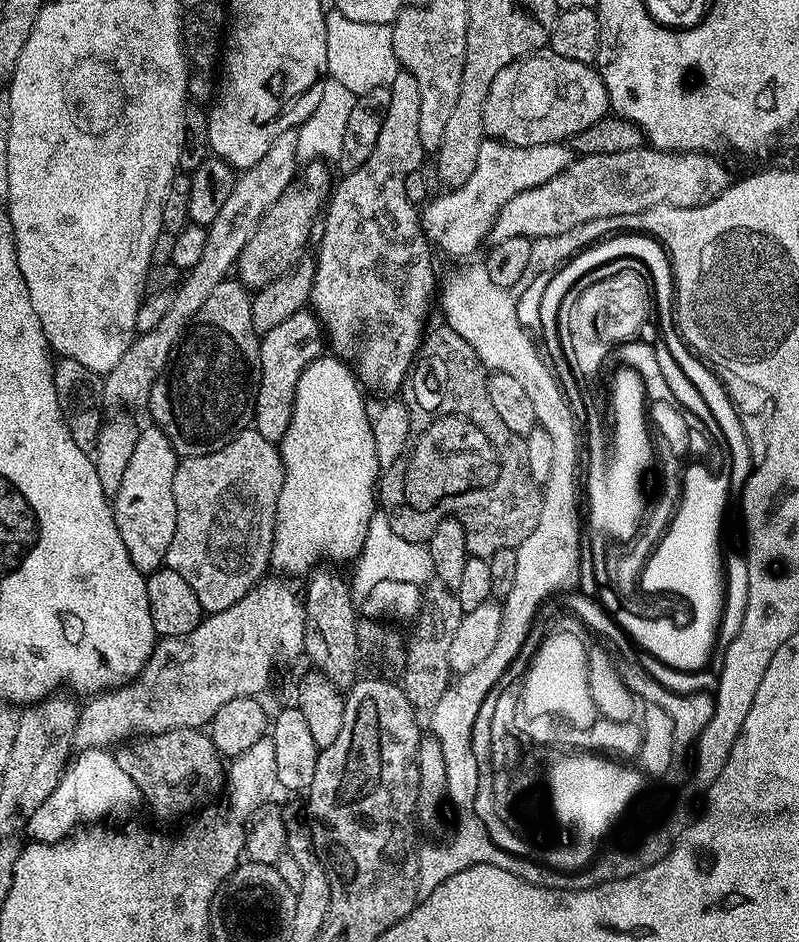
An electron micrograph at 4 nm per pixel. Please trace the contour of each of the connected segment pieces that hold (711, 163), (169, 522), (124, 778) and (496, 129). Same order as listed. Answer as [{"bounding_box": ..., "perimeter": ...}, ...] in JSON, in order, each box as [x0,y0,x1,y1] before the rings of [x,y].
[{"bounding_box":[491,146,730,243],"perimeter":[[[645,146],[639,150],[626,150],[618,154],[581,156],[573,159],[562,174],[550,178],[550,182],[542,182],[542,186],[534,186],[510,198],[510,202],[502,206],[502,210],[492,221],[491,243],[506,242],[506,238],[515,236],[541,240],[547,236],[572,234],[586,222],[594,222],[594,218],[638,214],[642,210],[650,210],[659,204],[675,208],[697,208],[718,198],[728,188],[730,177],[720,160],[723,159],[707,152],[662,152],[659,148],[651,146]]]},{"bounding_box":[114,427,178,573],"perimeter":[[[145,427],[134,446],[130,466],[122,474],[122,486],[114,497],[114,511],[118,534],[126,545],[130,562],[142,573],[157,572],[164,563],[166,550],[170,550],[170,538],[174,538],[176,507],[174,506],[174,474],[178,457],[170,446],[170,438],[162,429]]]},{"bounding_box":[27,748,138,844],"perimeter":[[[102,748],[79,749],[69,759],[58,786],[28,820],[27,831],[38,844],[56,844],[78,826],[100,822],[111,812],[120,812],[138,800],[134,781],[118,766],[115,755]]]},{"bounding_box":[482,50,609,146],"perimeter":[[[541,50],[498,70],[498,78],[490,82],[490,90],[486,94],[482,122],[485,133],[491,139],[514,146],[538,146],[571,141],[572,137],[586,130],[586,126],[594,126],[594,122],[609,115],[609,112],[606,86],[593,65],[562,58],[562,54],[554,54],[550,50]]]}]

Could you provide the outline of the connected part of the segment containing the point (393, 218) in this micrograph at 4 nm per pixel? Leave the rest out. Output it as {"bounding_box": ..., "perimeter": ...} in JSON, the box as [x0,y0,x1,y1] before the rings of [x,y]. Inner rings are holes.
{"bounding_box":[310,70,438,398],"perimeter":[[[400,70],[394,78],[392,84],[389,84],[390,90],[390,110],[386,110],[386,118],[382,122],[382,130],[378,133],[378,142],[374,142],[374,154],[370,154],[370,158],[366,158],[366,162],[362,162],[362,166],[351,169],[347,173],[348,177],[341,182],[340,185],[333,187],[330,192],[330,199],[326,204],[324,216],[324,233],[320,236],[320,252],[315,253],[316,273],[312,279],[312,299],[310,301],[311,311],[317,320],[320,321],[327,343],[330,345],[331,351],[339,356],[345,362],[354,363],[354,371],[363,387],[369,393],[377,392],[378,395],[384,396],[380,398],[392,398],[397,395],[396,392],[400,387],[405,387],[406,381],[410,376],[410,369],[419,353],[420,345],[426,335],[426,327],[424,323],[428,320],[428,311],[432,308],[432,295],[437,295],[438,284],[436,288],[436,268],[432,265],[432,255],[434,249],[428,240],[424,237],[424,231],[420,229],[420,212],[417,205],[410,202],[410,198],[406,198],[406,174],[417,171],[421,167],[420,164],[426,159],[426,153],[418,138],[418,116],[421,109],[421,89],[418,80],[414,74]]]}

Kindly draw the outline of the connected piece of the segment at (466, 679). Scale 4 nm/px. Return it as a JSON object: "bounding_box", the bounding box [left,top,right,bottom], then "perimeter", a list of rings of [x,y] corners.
{"bounding_box":[417,669,690,898],"perimeter":[[[479,669],[457,675],[449,684],[446,694],[442,694],[442,698],[438,698],[438,706],[434,706],[430,710],[430,716],[432,716],[431,735],[440,741],[442,758],[446,758],[446,786],[448,787],[446,796],[450,804],[452,800],[453,806],[456,807],[456,820],[460,825],[457,826],[456,833],[453,834],[449,844],[444,844],[441,848],[421,847],[419,849],[417,897],[423,898],[434,894],[434,890],[438,890],[438,886],[442,882],[446,882],[446,878],[458,874],[458,870],[466,870],[475,864],[502,866],[502,870],[510,870],[510,874],[531,884],[537,884],[543,888],[568,888],[573,892],[583,888],[593,888],[611,880],[621,880],[627,876],[633,876],[654,866],[654,862],[666,858],[666,854],[676,844],[676,840],[688,829],[690,823],[688,808],[681,810],[676,821],[668,824],[668,828],[665,828],[660,836],[653,836],[652,840],[648,840],[640,853],[608,856],[596,866],[595,871],[582,872],[575,877],[556,878],[556,872],[540,872],[540,868],[532,868],[532,865],[518,865],[518,861],[512,860],[512,856],[504,856],[504,852],[496,852],[496,848],[492,848],[492,844],[488,844],[488,836],[484,836],[484,828],[480,828],[480,820],[476,820],[476,816],[472,816],[472,792],[476,792],[476,764],[472,764],[472,756],[468,756],[468,742],[464,736],[464,730],[472,728],[472,716],[476,716],[476,704],[480,704],[480,700],[484,700],[484,687],[480,681],[478,682],[479,676]]]}

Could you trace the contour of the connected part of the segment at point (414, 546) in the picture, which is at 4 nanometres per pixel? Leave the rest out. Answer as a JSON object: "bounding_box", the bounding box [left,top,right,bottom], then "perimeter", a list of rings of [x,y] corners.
{"bounding_box":[350,510,434,598],"perimeter":[[[377,510],[370,518],[366,542],[354,561],[354,567],[356,573],[350,576],[350,585],[356,598],[370,594],[370,589],[378,586],[378,582],[414,582],[423,586],[434,576],[427,547],[418,542],[406,542],[406,538],[394,534],[388,515],[382,510]]]}

